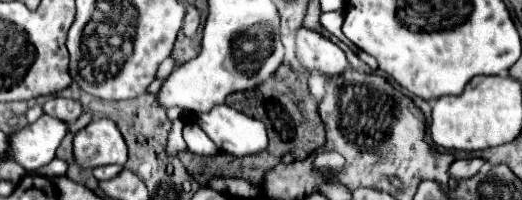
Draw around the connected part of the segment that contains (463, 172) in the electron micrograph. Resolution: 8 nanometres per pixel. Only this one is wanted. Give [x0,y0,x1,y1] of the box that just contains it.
[450,157,486,183]

